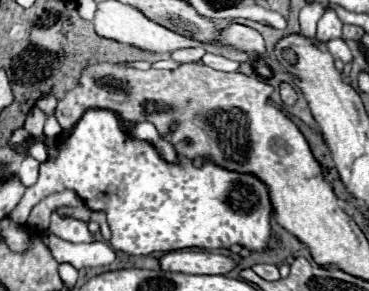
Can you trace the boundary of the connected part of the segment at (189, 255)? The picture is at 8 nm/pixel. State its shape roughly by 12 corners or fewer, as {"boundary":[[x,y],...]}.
{"boundary":[[206,250],[166,252],[162,270],[228,274],[230,256]]}

